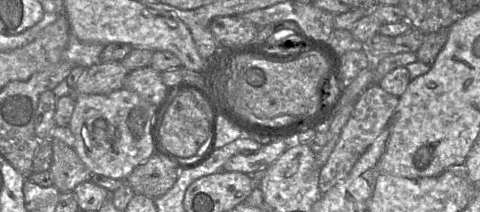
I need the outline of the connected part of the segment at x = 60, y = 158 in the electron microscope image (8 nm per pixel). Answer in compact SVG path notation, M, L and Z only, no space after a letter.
M51 139L53 158L50 173L53 185L60 193L73 192L75 187L90 181L92 173L84 165L73 147L59 139Z

